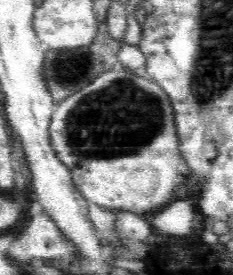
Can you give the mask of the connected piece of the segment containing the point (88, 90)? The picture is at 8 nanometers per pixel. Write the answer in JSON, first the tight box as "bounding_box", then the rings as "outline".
{"bounding_box":[49,69,184,215],"outline":[[[109,69],[108,72],[102,73],[98,78],[93,78],[90,81],[90,86],[86,86],[84,90],[72,94],[72,96],[66,96],[64,102],[52,114],[52,122],[49,121],[49,126],[49,142],[60,162],[68,167],[73,186],[76,186],[76,190],[80,191],[80,195],[86,201],[104,208],[106,212],[122,210],[123,212],[132,212],[134,215],[152,212],[152,210],[168,204],[174,198],[174,190],[178,188],[178,176],[180,176],[181,182],[184,181],[184,177],[178,172],[178,164],[180,164],[182,157],[179,151],[179,138],[177,137],[174,109],[172,108],[168,93],[152,77],[148,80],[142,76],[137,76],[133,70],[125,69],[122,72],[122,70]]]}

